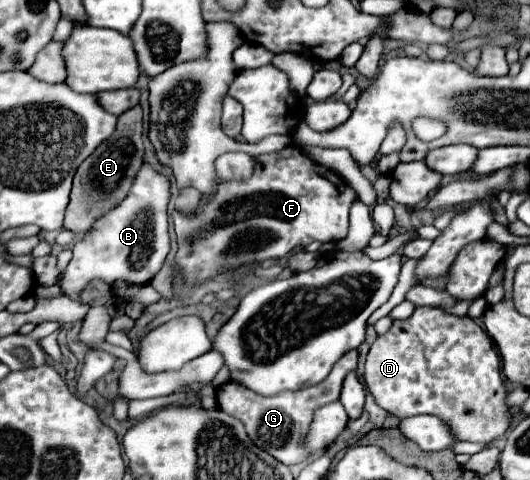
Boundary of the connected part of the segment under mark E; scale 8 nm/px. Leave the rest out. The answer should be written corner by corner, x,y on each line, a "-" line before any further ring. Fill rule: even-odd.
135,105
127,109
123,115
119,115
115,133
103,141
77,169
73,179
73,191
71,201
65,215
65,229
71,229
73,233
85,233
99,217
101,213
109,211
115,203
119,203
133,183
133,175
141,167
143,161
143,121
141,121
141,107

